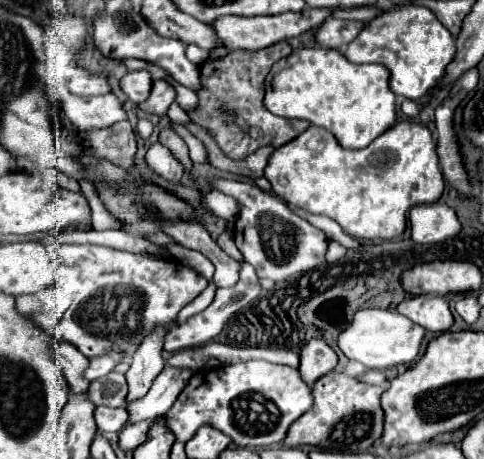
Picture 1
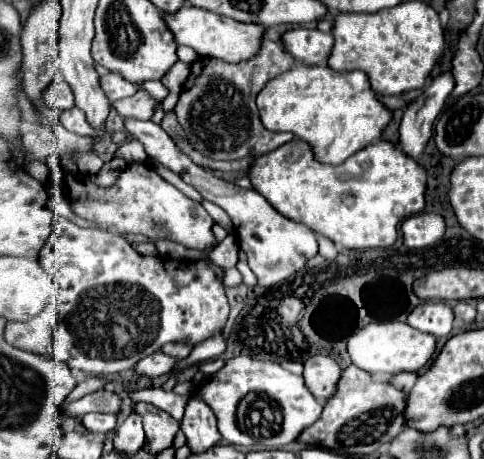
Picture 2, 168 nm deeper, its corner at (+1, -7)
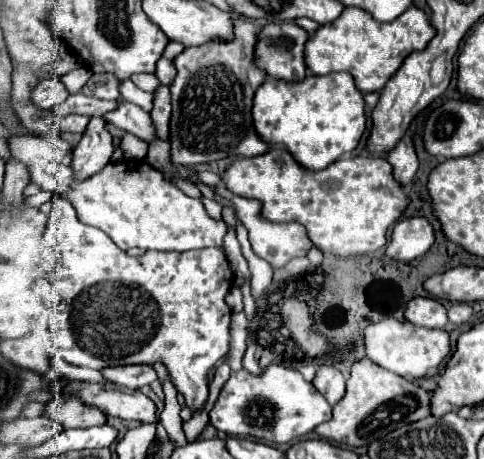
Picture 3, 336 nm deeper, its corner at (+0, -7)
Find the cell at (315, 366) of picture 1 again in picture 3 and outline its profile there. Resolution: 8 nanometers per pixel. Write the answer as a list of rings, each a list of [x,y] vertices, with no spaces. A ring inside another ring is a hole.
[[[322,364],[322,366],[316,368],[316,376],[314,376],[312,384],[328,400],[328,404],[334,406],[344,396],[346,380],[344,380],[344,376],[338,368]]]

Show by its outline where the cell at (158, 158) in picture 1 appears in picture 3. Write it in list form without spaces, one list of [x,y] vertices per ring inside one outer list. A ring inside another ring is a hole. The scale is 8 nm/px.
[[[26,134],[22,140],[10,140],[10,150],[18,160],[26,162],[32,182],[42,190],[70,200],[80,222],[100,228],[122,250],[138,246],[144,250],[186,252],[224,244],[226,224],[212,220],[200,200],[182,194],[162,176],[162,172],[146,162],[110,162],[100,172],[76,180],[74,170],[62,164],[62,150],[58,144],[60,140],[42,140],[42,136]]]

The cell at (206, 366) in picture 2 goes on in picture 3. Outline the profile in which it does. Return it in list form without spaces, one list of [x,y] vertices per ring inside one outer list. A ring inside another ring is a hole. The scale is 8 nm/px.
[[[244,311],[240,314],[234,314],[231,317],[231,340],[230,340],[230,354],[226,358],[228,366],[232,371],[238,371],[242,368],[242,359],[246,350],[246,340],[248,321]]]

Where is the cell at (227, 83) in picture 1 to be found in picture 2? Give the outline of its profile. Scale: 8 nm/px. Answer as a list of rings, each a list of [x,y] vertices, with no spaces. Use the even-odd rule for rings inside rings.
[[[269,38],[261,40],[257,56],[237,64],[229,64],[217,58],[195,60],[175,104],[177,122],[191,146],[211,160],[239,160],[249,156],[257,158],[293,140],[293,134],[289,132],[267,132],[259,120],[259,110],[255,106],[257,92],[271,78],[287,72],[293,66],[293,58]]]

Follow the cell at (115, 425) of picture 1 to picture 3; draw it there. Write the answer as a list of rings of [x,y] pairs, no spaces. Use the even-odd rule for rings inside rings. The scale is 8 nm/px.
[[[78,398],[52,400],[48,406],[48,416],[58,420],[64,428],[92,428],[96,424],[106,424],[106,416],[100,408],[94,408]]]

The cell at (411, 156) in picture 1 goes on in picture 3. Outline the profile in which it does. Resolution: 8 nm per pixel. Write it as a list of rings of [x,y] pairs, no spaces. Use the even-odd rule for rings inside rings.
[[[272,146],[270,152],[254,158],[240,158],[236,160],[224,174],[222,184],[244,198],[258,198],[264,204],[264,216],[272,222],[300,222],[306,226],[310,240],[322,252],[330,252],[336,256],[356,256],[356,254],[370,254],[386,244],[388,228],[396,224],[402,212],[408,208],[410,198],[404,186],[394,178],[394,168],[384,158],[374,156],[346,156],[336,160],[324,170],[312,172],[300,166],[294,156],[280,148]]]

